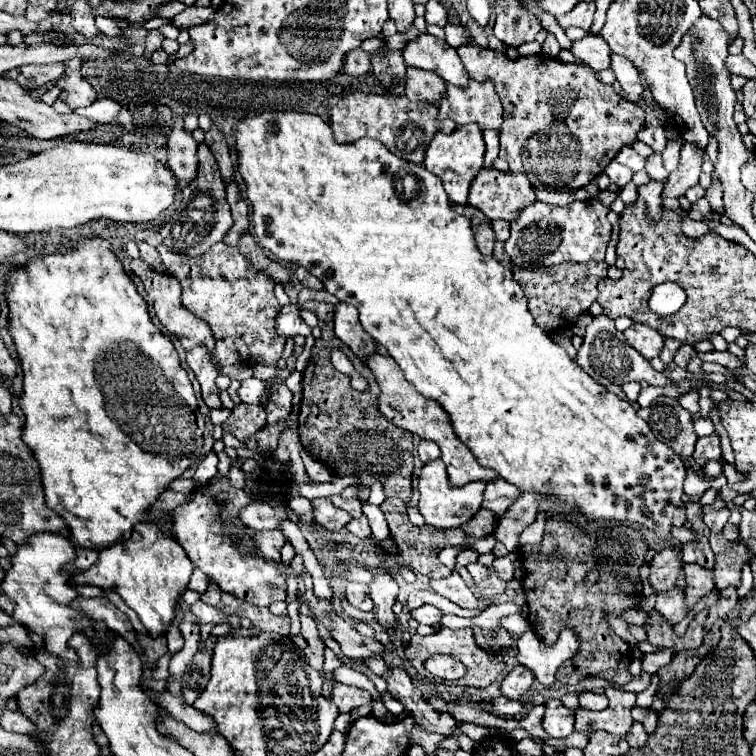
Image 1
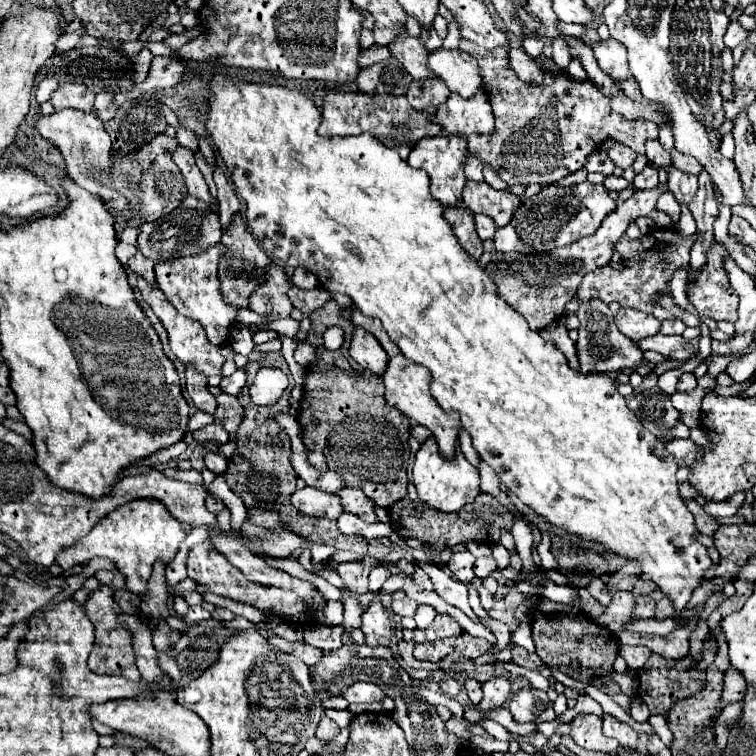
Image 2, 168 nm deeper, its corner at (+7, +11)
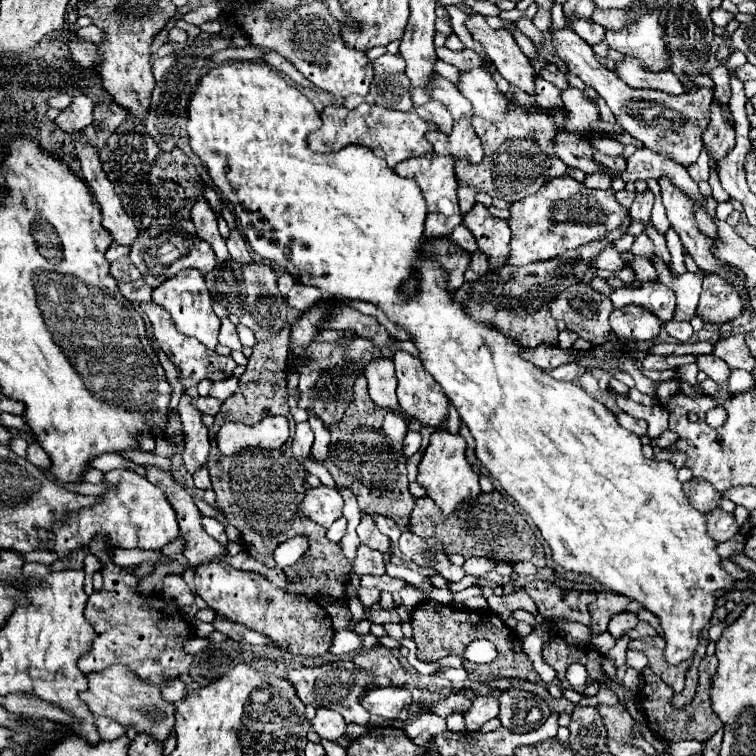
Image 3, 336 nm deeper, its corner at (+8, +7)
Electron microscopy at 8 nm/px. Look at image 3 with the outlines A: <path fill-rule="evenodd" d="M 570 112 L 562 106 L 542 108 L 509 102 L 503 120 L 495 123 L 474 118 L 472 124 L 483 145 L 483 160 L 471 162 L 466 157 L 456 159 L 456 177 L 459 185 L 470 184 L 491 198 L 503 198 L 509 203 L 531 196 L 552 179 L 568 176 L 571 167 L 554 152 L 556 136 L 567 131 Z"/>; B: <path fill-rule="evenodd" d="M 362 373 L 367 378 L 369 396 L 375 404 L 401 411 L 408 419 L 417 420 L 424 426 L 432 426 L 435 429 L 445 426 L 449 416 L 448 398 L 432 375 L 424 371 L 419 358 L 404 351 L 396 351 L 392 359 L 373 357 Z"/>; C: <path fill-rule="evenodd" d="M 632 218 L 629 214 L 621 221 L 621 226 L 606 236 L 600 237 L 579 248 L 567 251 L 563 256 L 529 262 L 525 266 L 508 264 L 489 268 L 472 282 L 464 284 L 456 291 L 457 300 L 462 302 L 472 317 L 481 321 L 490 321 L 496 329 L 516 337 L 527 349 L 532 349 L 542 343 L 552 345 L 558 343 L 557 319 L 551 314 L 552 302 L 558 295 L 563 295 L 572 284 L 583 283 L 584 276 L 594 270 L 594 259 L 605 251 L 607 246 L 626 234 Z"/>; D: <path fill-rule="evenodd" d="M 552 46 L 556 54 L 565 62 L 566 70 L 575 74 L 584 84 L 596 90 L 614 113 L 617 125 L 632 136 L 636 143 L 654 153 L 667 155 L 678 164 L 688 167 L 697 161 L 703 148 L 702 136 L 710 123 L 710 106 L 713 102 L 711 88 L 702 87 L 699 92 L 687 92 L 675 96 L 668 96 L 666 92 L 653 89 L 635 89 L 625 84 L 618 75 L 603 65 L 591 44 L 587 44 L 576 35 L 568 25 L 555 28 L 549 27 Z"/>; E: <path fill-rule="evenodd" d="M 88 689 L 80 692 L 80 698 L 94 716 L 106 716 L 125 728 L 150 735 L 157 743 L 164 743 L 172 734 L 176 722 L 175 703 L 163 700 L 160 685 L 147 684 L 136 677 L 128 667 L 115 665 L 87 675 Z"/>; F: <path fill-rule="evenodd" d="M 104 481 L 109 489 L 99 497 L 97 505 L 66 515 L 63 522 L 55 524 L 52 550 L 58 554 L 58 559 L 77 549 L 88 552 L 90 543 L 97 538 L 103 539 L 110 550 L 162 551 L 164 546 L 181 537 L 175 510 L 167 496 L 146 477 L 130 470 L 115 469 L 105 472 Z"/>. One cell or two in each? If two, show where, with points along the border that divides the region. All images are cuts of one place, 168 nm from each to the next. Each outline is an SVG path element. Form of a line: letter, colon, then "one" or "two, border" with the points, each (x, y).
A: one
B: two, border (392, 359), (396, 378), (395, 394), (400, 410)
C: one
D: one
E: one
F: one

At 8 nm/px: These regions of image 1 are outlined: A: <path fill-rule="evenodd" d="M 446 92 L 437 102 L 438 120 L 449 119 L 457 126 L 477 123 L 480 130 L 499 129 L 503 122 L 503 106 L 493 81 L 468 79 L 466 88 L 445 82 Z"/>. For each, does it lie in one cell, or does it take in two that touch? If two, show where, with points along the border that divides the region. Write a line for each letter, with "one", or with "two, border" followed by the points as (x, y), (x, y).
A: one

